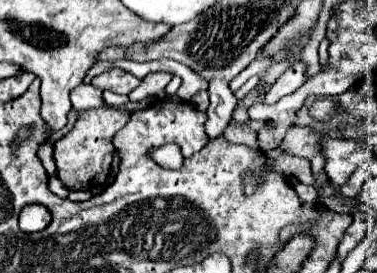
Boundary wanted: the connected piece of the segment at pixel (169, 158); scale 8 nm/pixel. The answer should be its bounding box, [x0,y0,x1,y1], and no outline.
[150,143,184,169]

